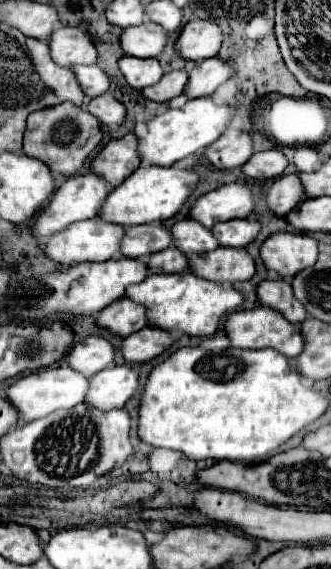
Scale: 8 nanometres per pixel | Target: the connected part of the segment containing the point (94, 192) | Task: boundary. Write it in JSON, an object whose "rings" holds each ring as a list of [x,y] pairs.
{"rings":[[[85,173],[85,175],[75,175],[69,177],[53,195],[51,203],[37,215],[37,223],[35,223],[35,235],[43,235],[49,237],[57,231],[67,229],[71,223],[75,221],[83,221],[83,219],[95,219],[101,213],[101,207],[107,199],[107,195],[111,193],[111,185],[95,173]]]}

